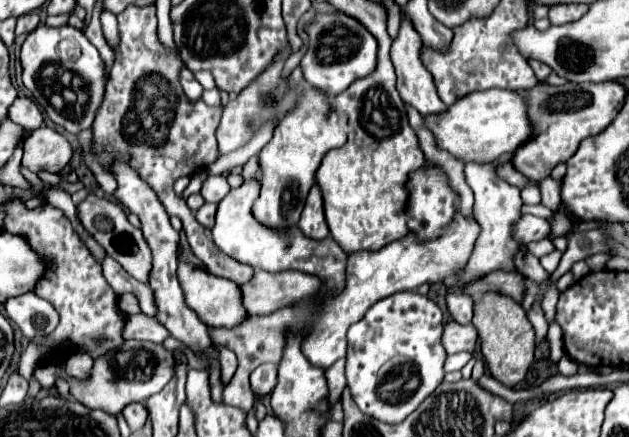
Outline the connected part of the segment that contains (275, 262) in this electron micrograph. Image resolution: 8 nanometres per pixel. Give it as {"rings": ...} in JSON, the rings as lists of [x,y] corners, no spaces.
{"rings":[[[259,174],[253,180],[243,182],[239,188],[231,188],[231,192],[219,202],[217,218],[215,218],[215,226],[213,226],[213,242],[217,244],[217,248],[221,252],[225,252],[227,256],[235,258],[237,262],[249,264],[249,266],[259,268],[259,270],[267,270],[267,272],[301,270],[305,274],[313,274],[313,276],[323,280],[319,294],[327,292],[331,296],[333,290],[335,290],[335,294],[339,294],[343,290],[343,284],[345,284],[347,254],[341,250],[341,256],[339,256],[337,242],[329,236],[327,242],[331,246],[331,252],[327,254],[327,258],[313,258],[313,248],[315,248],[317,240],[303,236],[299,228],[275,230],[269,226],[263,226],[253,216],[251,208],[253,208],[253,202],[257,196],[259,196]]]}

